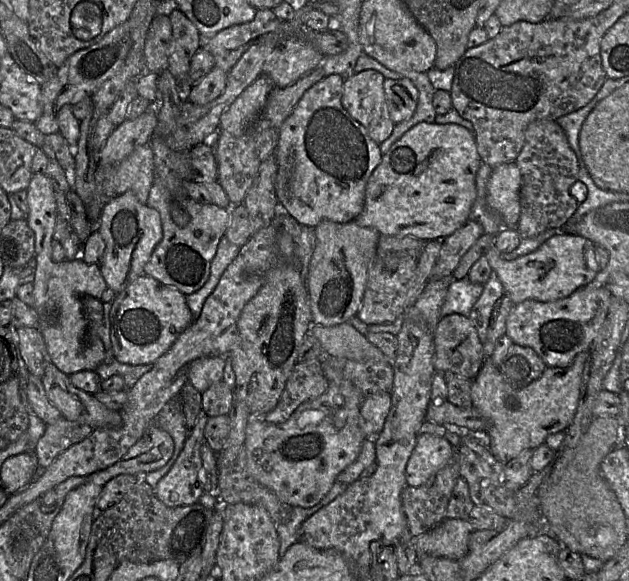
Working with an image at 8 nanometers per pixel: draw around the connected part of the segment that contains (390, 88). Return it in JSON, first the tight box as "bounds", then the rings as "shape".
{"bounds":[383,78,419,124],"shape":[[[385,78],[383,85],[391,120],[398,124],[411,118],[419,98],[413,82],[408,78]]]}

